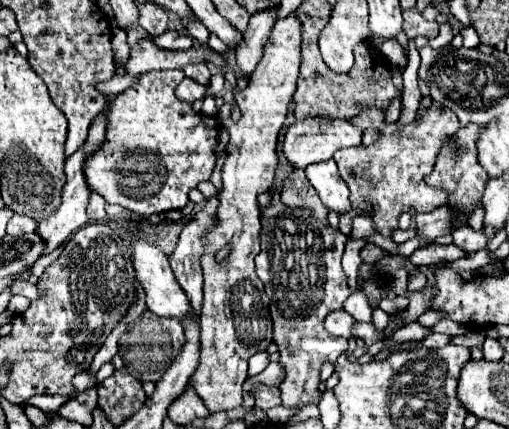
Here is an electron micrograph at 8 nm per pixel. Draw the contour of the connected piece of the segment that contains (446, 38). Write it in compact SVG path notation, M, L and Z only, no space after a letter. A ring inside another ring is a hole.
M444 24L440 25L438 36L434 40L429 41L429 45L434 48L443 48L450 44L451 41L451 28L448 31L444 30Z

